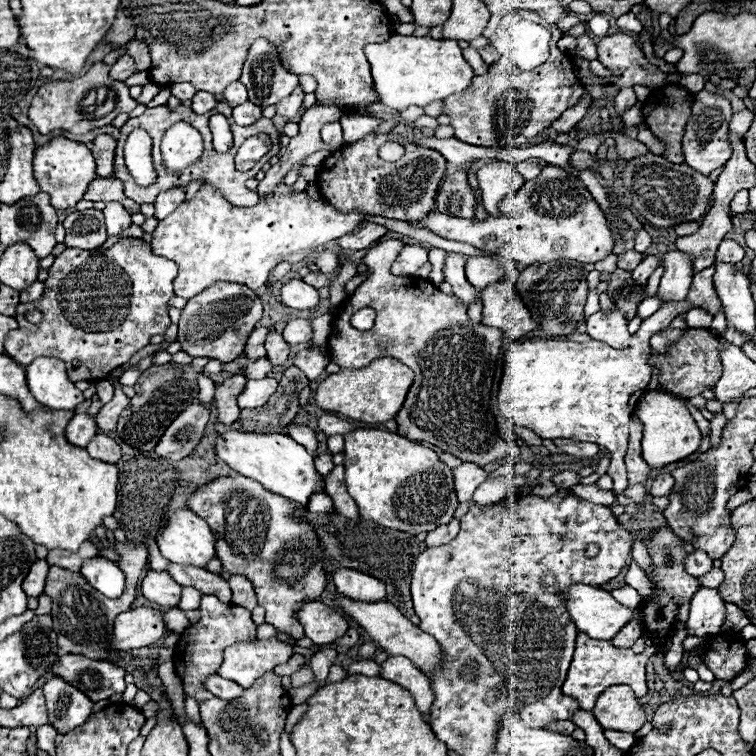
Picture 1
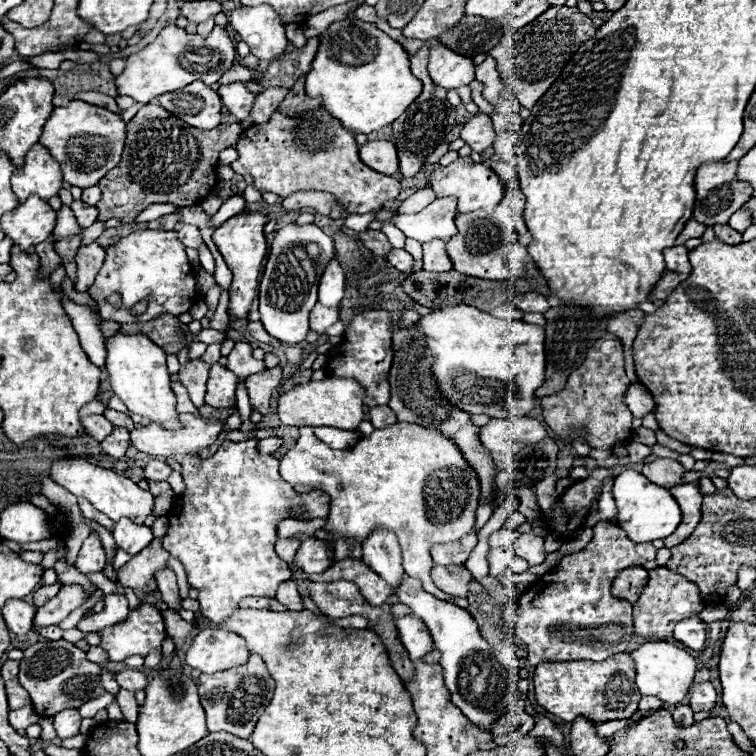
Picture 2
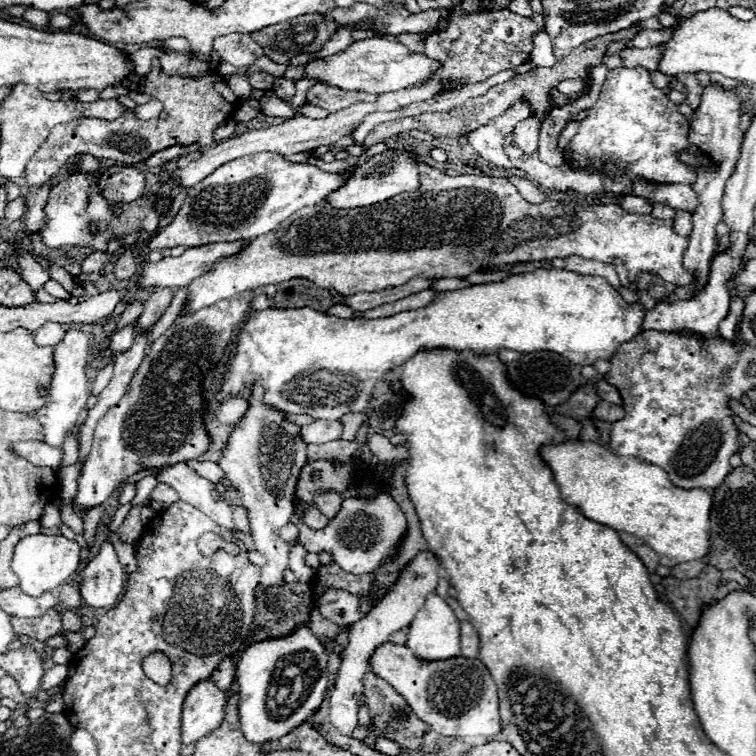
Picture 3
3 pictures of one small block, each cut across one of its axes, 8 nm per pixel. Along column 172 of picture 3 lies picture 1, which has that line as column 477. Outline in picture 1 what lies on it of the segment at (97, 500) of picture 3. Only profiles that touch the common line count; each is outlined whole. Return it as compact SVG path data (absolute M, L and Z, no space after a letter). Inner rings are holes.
M386 240L367 250L362 263L372 273L354 294L334 312L332 334L328 336L328 354L342 370L366 368L376 358L398 358L414 370L414 382L408 390L404 406L396 414L398 434L416 442L428 442L446 450L464 462L486 466L490 462L516 456L520 450L504 442L496 432L494 416L490 414L490 386L496 356L502 350L504 334L498 328L474 324L468 318L466 306L454 294L444 294L428 280L392 276L390 264L400 254L404 242ZM370 306L376 312L374 326L366 332L352 328L350 318ZM388 336L392 346L380 350L376 342Z

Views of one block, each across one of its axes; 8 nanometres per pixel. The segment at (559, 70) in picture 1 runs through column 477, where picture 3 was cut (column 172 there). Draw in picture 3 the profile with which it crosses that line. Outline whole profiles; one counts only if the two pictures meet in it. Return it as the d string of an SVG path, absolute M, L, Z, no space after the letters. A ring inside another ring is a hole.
M158 58L154 60L152 60L150 74L146 74L144 90L146 94L154 96L156 100L164 104L164 110L168 112L166 120L152 118L148 122L140 122L134 116L134 112L128 110L114 122L106 122L98 118L84 118L84 120L72 120L68 124L58 124L56 128L52 128L48 140L38 148L36 156L32 156L32 160L28 162L26 172L24 172L26 182L30 186L40 186L48 182L50 178L58 174L58 170L66 164L66 160L76 154L92 154L96 158L110 158L122 164L134 164L174 144L188 146L192 142L198 142L202 148L210 146L214 142L212 138L214 128L220 122L224 122L228 116L232 116L232 112L240 104L238 98L232 94L224 78L218 74L208 74L202 78L168 76L162 72L160 60Z

